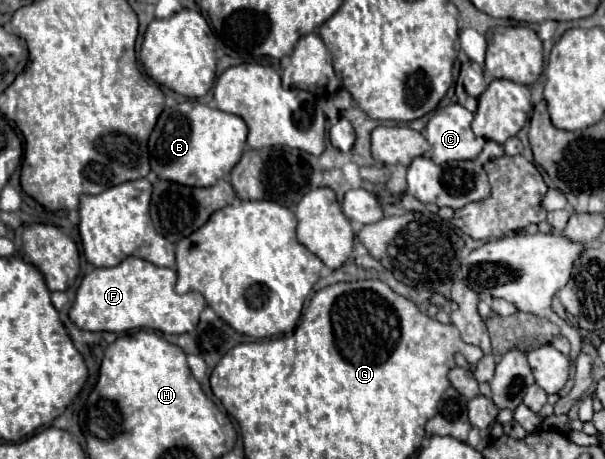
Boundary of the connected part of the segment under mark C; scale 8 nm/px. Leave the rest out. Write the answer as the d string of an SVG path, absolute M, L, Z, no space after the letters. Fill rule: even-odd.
M450 104L432 113L424 132L416 130L430 142L430 150L422 156L428 156L436 164L444 164L450 160L474 160L480 154L486 140L472 132L472 112L460 104Z

